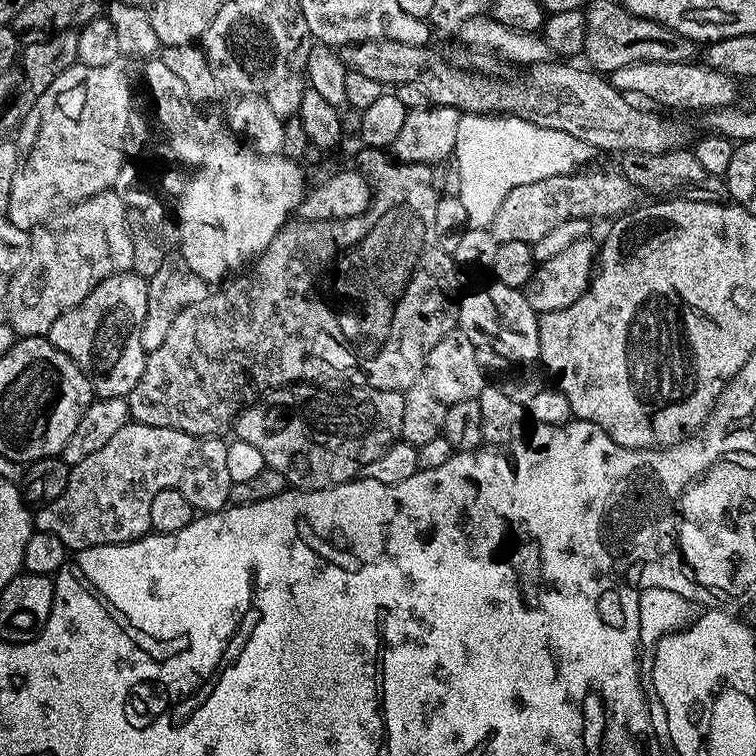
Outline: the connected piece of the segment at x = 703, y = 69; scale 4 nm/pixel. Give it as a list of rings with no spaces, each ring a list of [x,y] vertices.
[[[642,62],[622,66],[622,70],[614,70],[610,73],[610,79],[612,85],[620,92],[631,94],[633,97],[645,96],[646,99],[661,104],[661,106],[656,106],[664,110],[681,108],[684,112],[699,114],[715,108],[730,106],[737,103],[738,100],[736,97],[737,81],[727,72],[719,72],[718,69],[710,68],[704,62],[686,64],[682,62]]]

